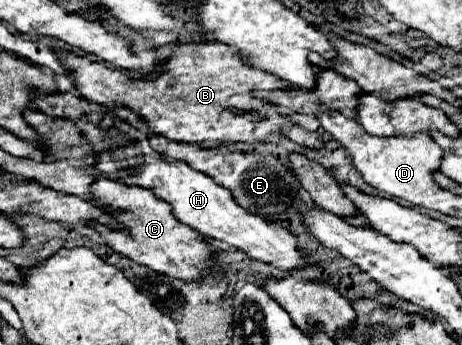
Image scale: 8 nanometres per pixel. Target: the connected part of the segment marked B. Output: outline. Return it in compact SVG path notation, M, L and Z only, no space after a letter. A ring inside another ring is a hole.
M224 43L176 45L174 57L160 67L154 79L130 79L124 71L110 69L86 57L76 57L74 53L60 55L64 55L64 65L78 71L72 81L88 101L132 109L150 125L154 135L186 143L260 143L266 141L268 135L282 135L306 149L324 147L318 133L302 129L290 121L288 115L282 115L276 105L252 95L254 89L292 89L292 85L270 71L246 63L234 47ZM250 113L256 113L256 117L250 117Z

